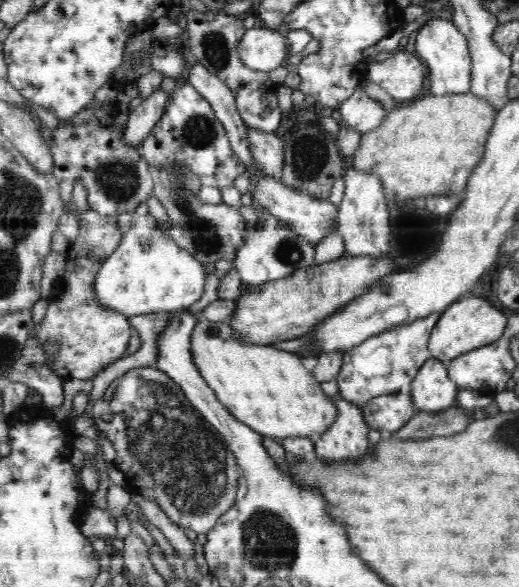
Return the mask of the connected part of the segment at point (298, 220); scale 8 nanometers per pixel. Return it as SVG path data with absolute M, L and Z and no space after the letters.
M265 177L259 181L252 181L249 194L261 207L267 209L271 216L278 217L293 233L302 236L312 244L319 243L329 233L338 230L338 207L323 198L313 198L308 193L303 193L292 187L287 187L281 180Z

